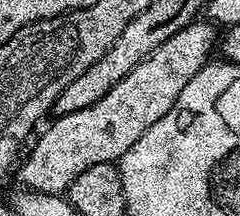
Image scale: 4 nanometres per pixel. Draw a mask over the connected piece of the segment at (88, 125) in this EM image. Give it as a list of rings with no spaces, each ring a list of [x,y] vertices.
[[[210,22],[199,23],[187,24],[177,34],[173,34],[168,40],[161,42],[161,46],[157,46],[157,50],[153,50],[153,54],[149,54],[149,58],[145,58],[145,62],[137,65],[117,86],[113,86],[113,90],[109,90],[109,94],[105,94],[105,98],[93,102],[93,106],[85,106],[85,110],[73,110],[73,114],[58,115],[43,133],[40,131],[38,133],[39,141],[35,145],[33,145],[34,143],[30,145],[32,148],[31,153],[27,156],[27,161],[23,165],[21,165],[22,163],[18,165],[18,168],[20,167],[19,180],[23,183],[20,185],[32,192],[48,192],[57,196],[66,193],[74,179],[91,166],[98,163],[118,162],[127,153],[129,146],[133,146],[133,142],[137,142],[137,138],[141,138],[141,134],[145,134],[145,130],[149,130],[149,126],[153,126],[153,122],[157,122],[161,118],[165,118],[165,114],[169,114],[169,110],[181,94],[181,90],[185,90],[185,86],[189,86],[191,79],[202,68],[206,68],[212,59],[211,51],[214,48],[216,51],[217,48],[216,25]]]

